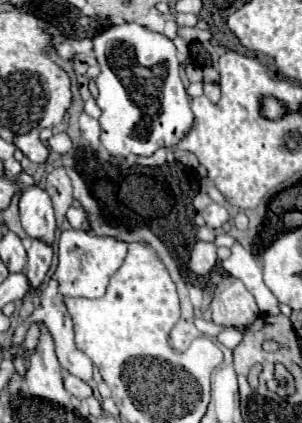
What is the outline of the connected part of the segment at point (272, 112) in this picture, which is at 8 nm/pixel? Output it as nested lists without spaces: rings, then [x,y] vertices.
[[[264,99],[260,103],[260,109],[262,109],[262,117],[268,117],[268,119],[280,119],[284,115],[284,107],[280,107],[278,101]]]

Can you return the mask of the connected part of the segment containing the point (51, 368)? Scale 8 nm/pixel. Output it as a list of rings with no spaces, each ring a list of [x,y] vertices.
[[[42,327],[40,345],[30,359],[26,383],[32,397],[40,397],[62,407],[70,403],[70,393],[62,385],[62,373],[58,357],[54,353],[54,341],[46,327]]]

